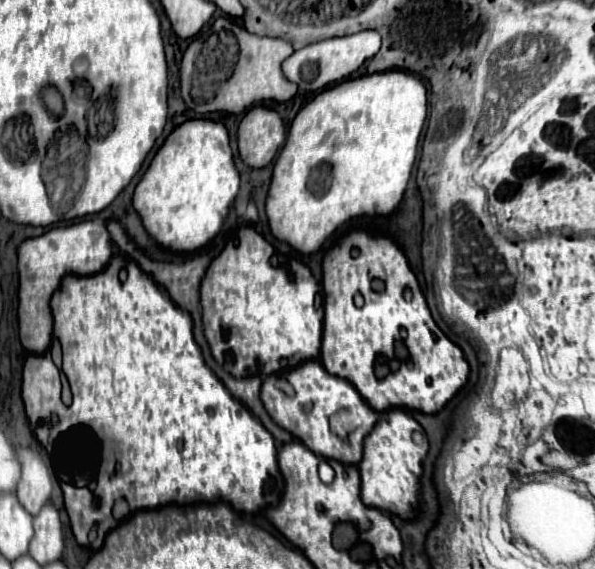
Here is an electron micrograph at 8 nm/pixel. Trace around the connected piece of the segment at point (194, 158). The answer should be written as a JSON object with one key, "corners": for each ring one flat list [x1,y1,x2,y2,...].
{"corners":[[189,120,175,128,159,148,151,166,143,174,133,194,133,206,139,212,149,236,173,252,195,252,207,246,223,228,229,208,239,192,239,172,233,164,227,128,211,120]]}

